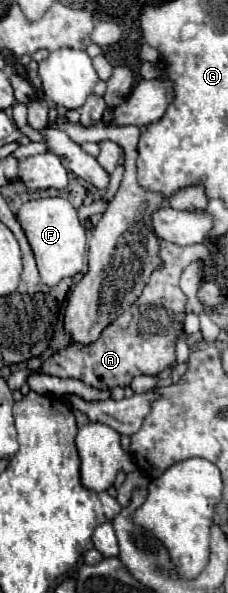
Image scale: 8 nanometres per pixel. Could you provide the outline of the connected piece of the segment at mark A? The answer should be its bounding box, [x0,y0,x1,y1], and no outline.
[40,240,186,390]

